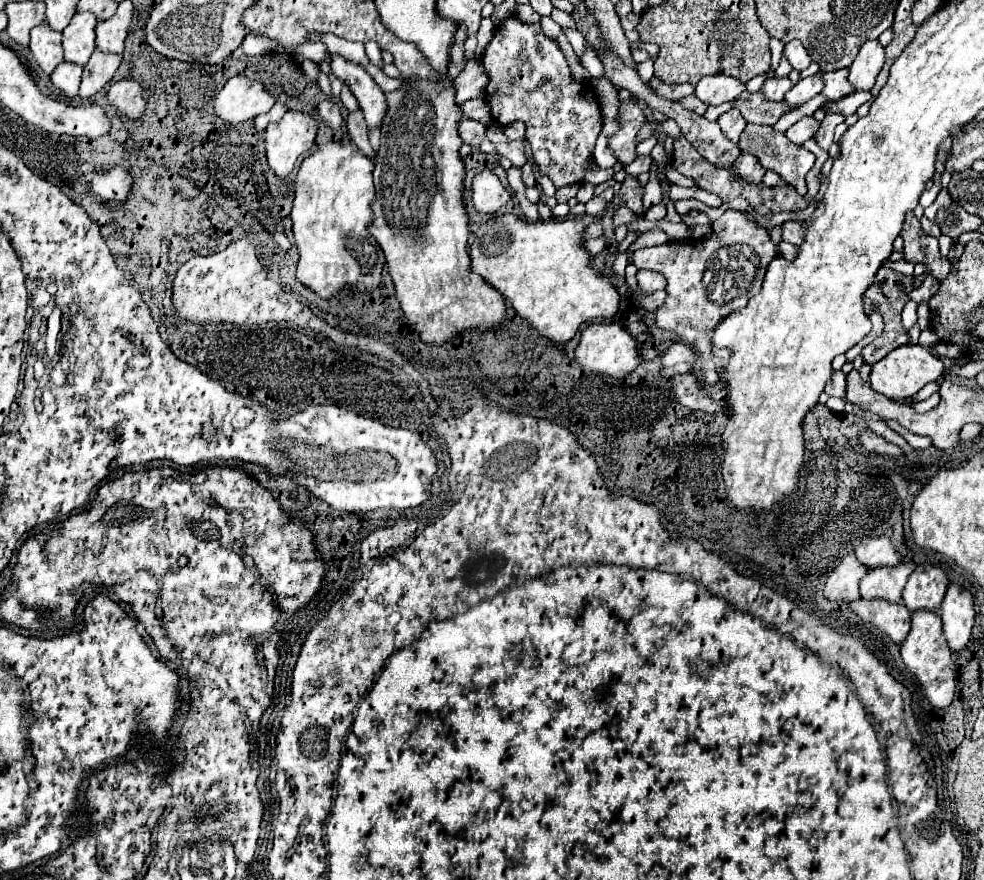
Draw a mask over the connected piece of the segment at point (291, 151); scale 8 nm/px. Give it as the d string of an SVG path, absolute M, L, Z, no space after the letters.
M289 110L279 122L265 130L265 148L271 170L285 178L291 174L297 158L305 154L317 136L317 120L311 114Z

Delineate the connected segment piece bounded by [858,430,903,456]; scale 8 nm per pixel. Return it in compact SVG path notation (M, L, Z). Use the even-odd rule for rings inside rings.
M871 430L863 431L858 440L865 452L876 454L887 454L889 456L901 456L903 450L898 446L886 441L883 437L876 435Z

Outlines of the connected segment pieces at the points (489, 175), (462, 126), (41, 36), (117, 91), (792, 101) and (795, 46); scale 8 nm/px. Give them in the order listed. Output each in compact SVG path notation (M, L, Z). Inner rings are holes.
M483 170L473 178L473 204L479 212L497 212L509 202L509 192L501 186L499 178L491 170Z
M463 118L459 122L459 136L463 138L465 144L471 144L475 150L479 148L481 140L485 138L485 126L477 120L471 120L471 118Z
M47 22L35 26L31 30L31 44L29 44L37 64L45 74L51 74L57 64L63 62L63 48L61 48L61 32L49 28Z
M123 78L111 84L107 98L121 114L125 114L131 120L137 120L143 116L143 110L145 110L145 100L141 94L143 94L143 88L139 86L137 80Z
M817 72L809 78L801 78L787 94L785 94L785 102L789 106L801 106L807 100L811 100L813 96L817 96L823 90L823 72Z
M791 40L789 44L785 44L785 56L795 70L805 70L811 64L811 56L799 40Z

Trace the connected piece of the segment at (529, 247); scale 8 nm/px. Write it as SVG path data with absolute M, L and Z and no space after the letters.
M513 214L497 216L495 220L483 224L475 234L475 240L471 244L471 270L481 274L493 288L497 288L511 302L517 314L525 318L533 328L537 328L543 336L547 336L551 342L569 342L583 322L591 318L611 320L617 314L621 300L611 278L591 268L591 256L583 246L585 230L585 224L571 220L529 224Z

